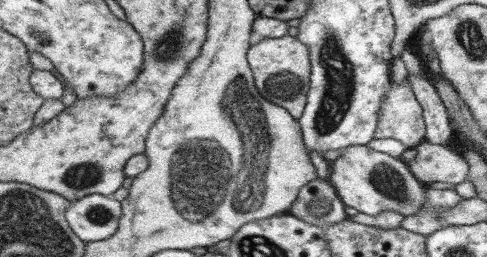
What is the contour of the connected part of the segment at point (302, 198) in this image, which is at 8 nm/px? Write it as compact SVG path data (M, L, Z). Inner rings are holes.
M316 177L298 190L288 213L324 229L347 218L344 206L326 179Z

